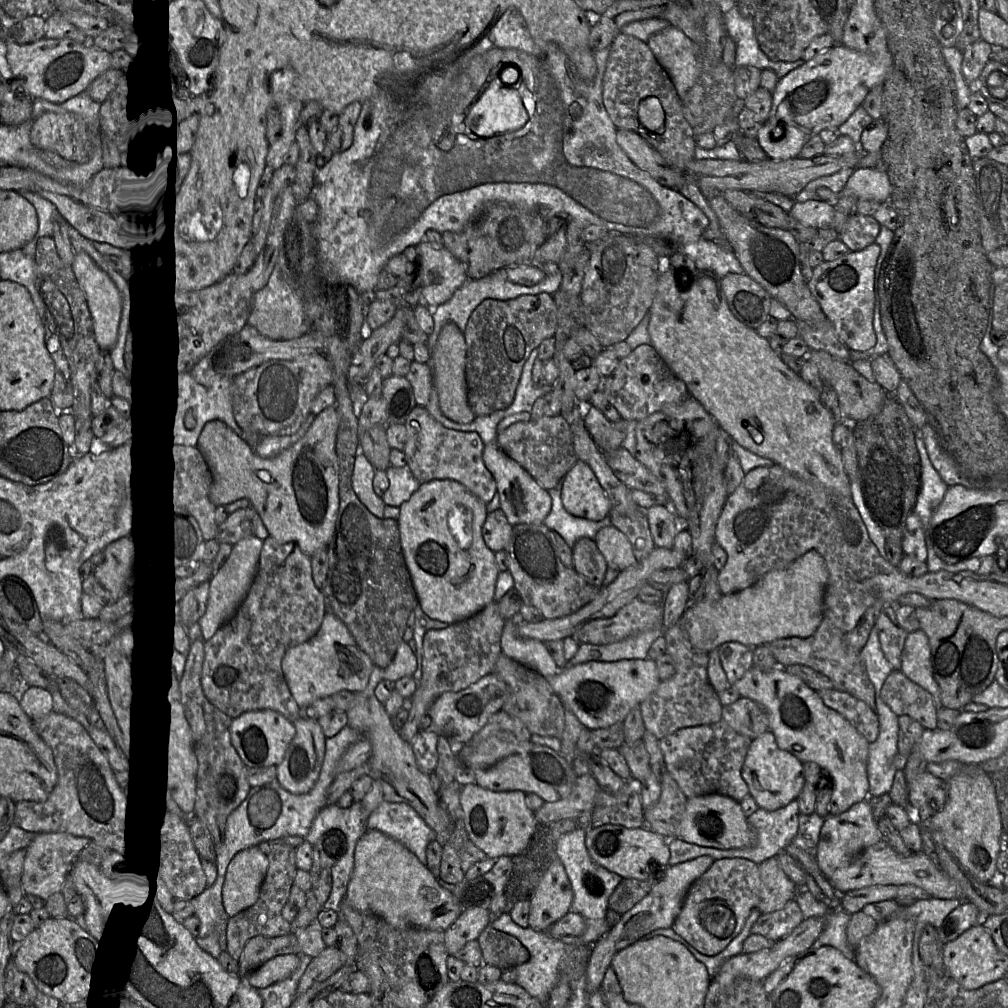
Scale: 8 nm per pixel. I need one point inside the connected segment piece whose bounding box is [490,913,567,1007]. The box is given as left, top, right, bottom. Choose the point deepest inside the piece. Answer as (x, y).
(538, 976)

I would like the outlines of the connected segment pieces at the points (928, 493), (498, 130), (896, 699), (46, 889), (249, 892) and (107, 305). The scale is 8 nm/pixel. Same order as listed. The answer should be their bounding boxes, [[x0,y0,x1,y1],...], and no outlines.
[[914,437,949,529],[472,78,530,138],[881,670,937,730],[21,833,90,901],[222,846,267,917],[71,252,125,351]]

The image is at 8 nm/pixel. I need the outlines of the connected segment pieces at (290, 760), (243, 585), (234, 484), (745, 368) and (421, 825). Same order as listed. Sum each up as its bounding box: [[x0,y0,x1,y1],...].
[[276,717,326,794],[199,535,263,641],[197,406,339,557],[648,266,851,496],[366,801,436,865]]

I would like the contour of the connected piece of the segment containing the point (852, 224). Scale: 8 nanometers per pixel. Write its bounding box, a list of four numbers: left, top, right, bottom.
[839,215,881,251]

